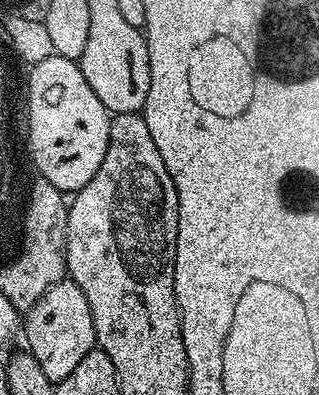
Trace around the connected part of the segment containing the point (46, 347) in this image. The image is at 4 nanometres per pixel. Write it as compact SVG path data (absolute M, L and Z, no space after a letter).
M64 277L51 285L23 315L23 335L30 355L38 359L80 359L95 350L97 334L83 289Z

